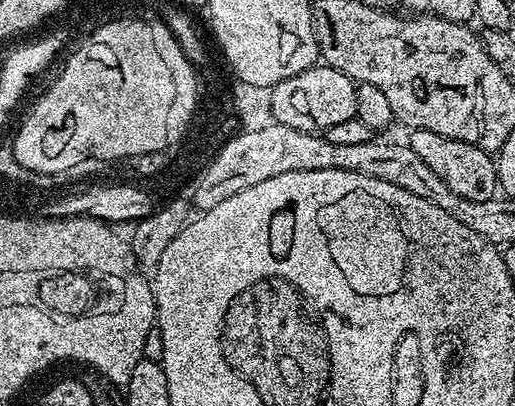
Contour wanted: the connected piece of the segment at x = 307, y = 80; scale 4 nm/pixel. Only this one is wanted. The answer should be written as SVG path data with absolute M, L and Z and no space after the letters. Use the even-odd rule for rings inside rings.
M325 64L309 66L304 72L280 80L269 87L271 119L288 128L324 132L332 124L344 124L358 113L356 82L344 72Z

